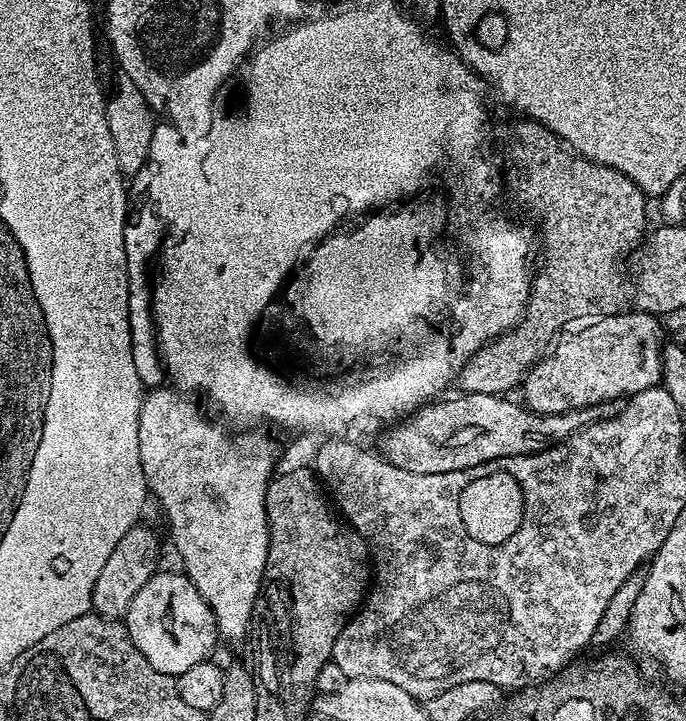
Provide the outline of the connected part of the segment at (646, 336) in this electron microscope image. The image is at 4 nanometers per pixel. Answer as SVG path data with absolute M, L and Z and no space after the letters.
M620 310L616 313L607 313L603 316L593 316L590 320L578 320L575 324L568 325L568 327L565 328L565 331L567 334L572 335L572 338L564 339L564 342L560 344L558 350L550 350L544 357L537 359L529 368L526 376L530 379L530 382L528 382L528 394L530 394L532 404L538 406L538 415L544 417L546 415L568 413L569 411L590 407L600 403L611 403L617 401L616 398L622 394L626 394L625 396L632 396L642 389L657 387L663 381L663 355L664 343L666 340L664 336L666 332L664 329L660 328L659 320L661 319L655 313L641 312L639 310L631 311L632 312L625 312L625 310Z

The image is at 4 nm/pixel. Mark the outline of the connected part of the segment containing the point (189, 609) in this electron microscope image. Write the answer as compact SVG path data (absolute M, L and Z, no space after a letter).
M160 570L134 594L126 615L128 633L154 670L175 678L212 656L212 647L218 644L217 613L212 608L183 571Z

